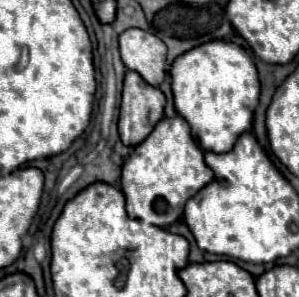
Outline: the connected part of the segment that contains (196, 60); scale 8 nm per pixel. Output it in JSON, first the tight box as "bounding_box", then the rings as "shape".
{"bounding_box":[171,39,259,153],"shape":[[[217,39],[217,41],[203,43],[199,47],[193,47],[191,51],[179,55],[171,65],[171,89],[175,97],[175,109],[189,123],[193,139],[201,149],[225,153],[235,145],[241,133],[251,129],[253,113],[259,99],[259,75],[251,55],[241,45]]]}

